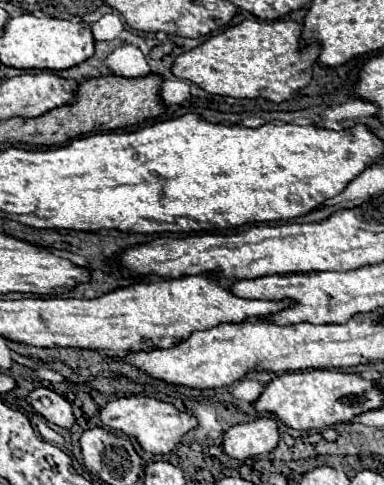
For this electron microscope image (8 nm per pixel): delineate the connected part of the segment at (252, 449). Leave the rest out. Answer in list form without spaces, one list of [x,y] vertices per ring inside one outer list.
[[[261,416],[229,428],[223,438],[223,448],[237,460],[257,458],[275,450],[279,436],[277,420],[273,416]]]

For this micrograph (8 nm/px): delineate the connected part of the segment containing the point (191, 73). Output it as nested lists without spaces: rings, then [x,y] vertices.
[[[243,20],[241,24],[211,36],[201,46],[177,56],[171,72],[209,94],[285,102],[311,82],[311,66],[319,56],[319,44],[297,50],[301,28],[301,24],[291,20]]]

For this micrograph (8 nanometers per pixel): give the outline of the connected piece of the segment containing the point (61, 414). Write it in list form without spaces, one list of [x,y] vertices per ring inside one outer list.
[[[35,388],[31,394],[29,394],[29,400],[31,400],[31,406],[41,414],[45,416],[49,422],[61,426],[61,428],[71,428],[75,424],[75,414],[71,410],[71,404],[55,394],[53,390],[49,388]]]

